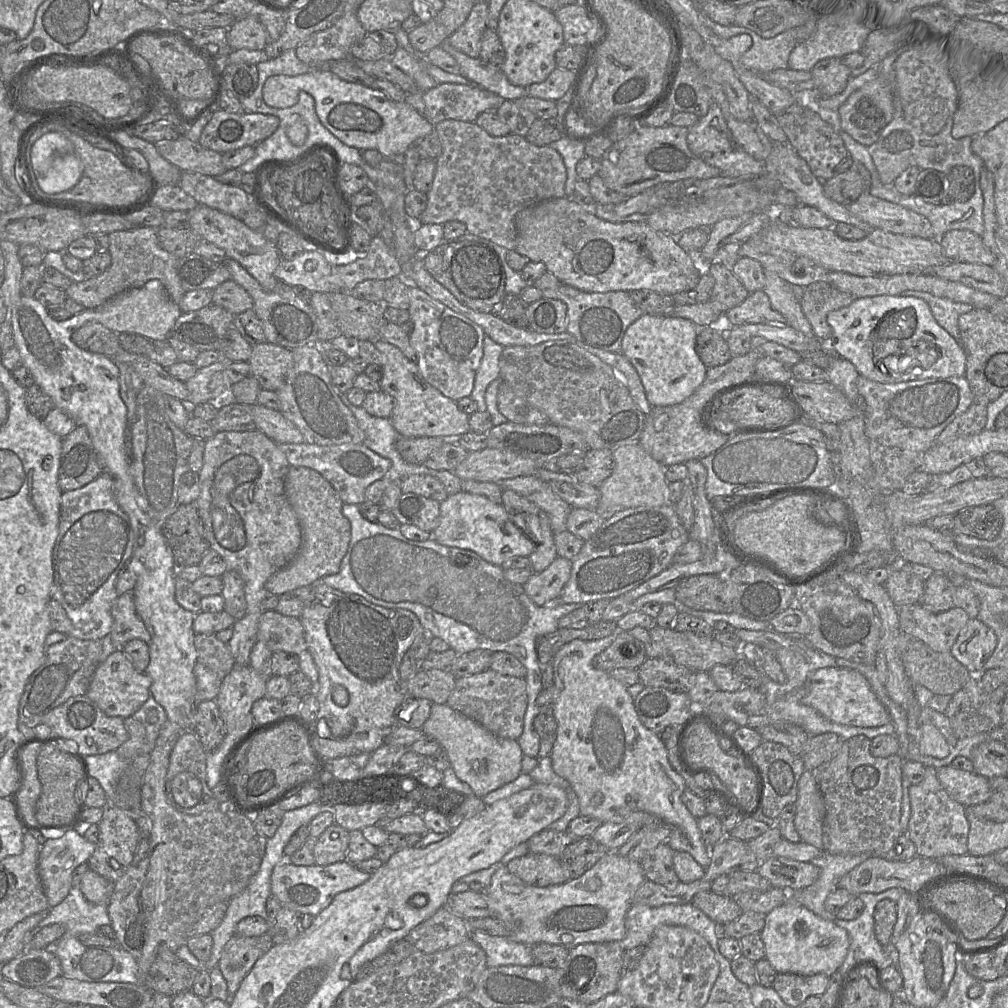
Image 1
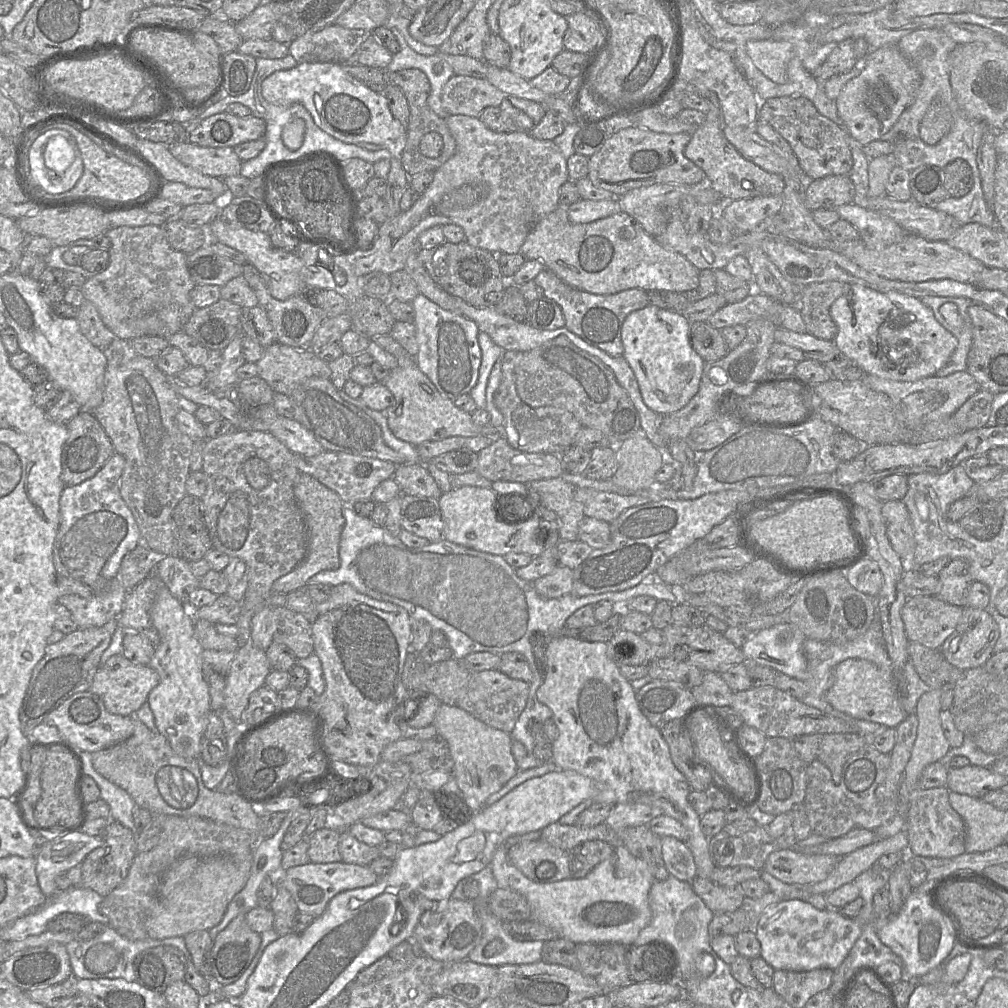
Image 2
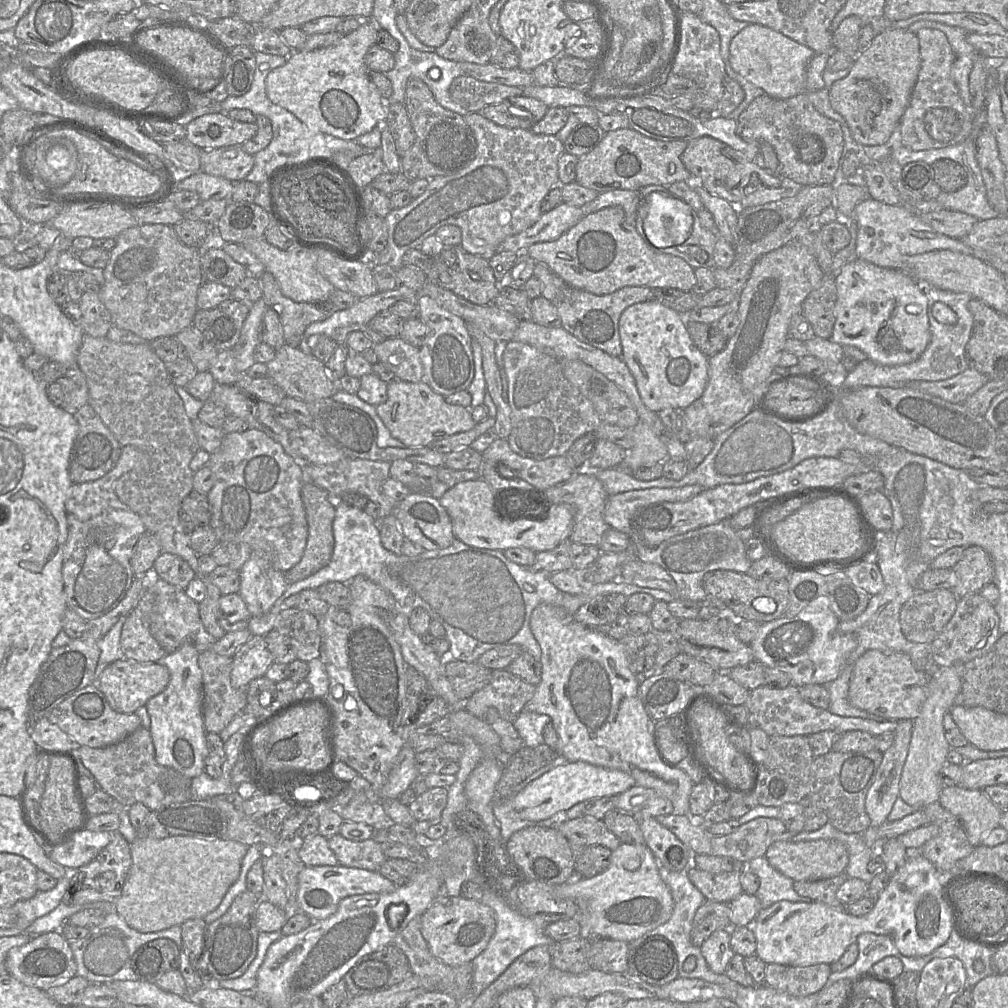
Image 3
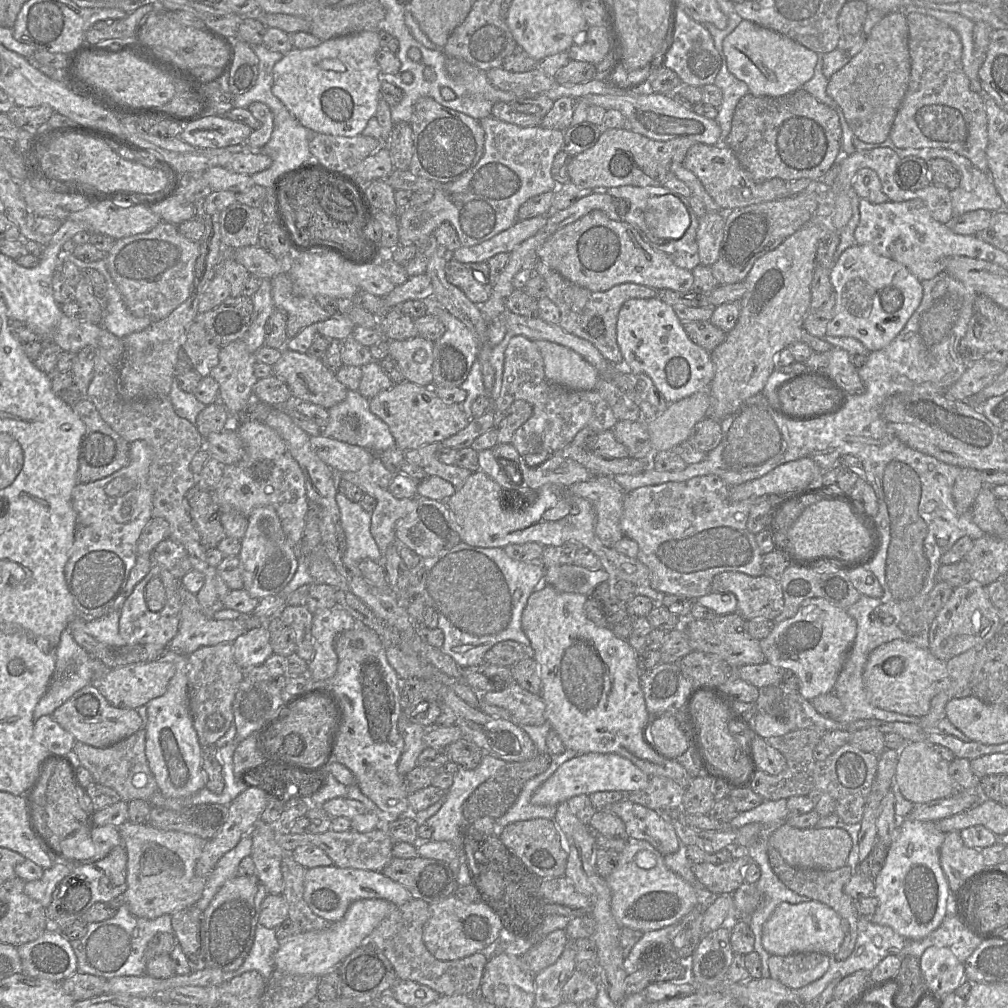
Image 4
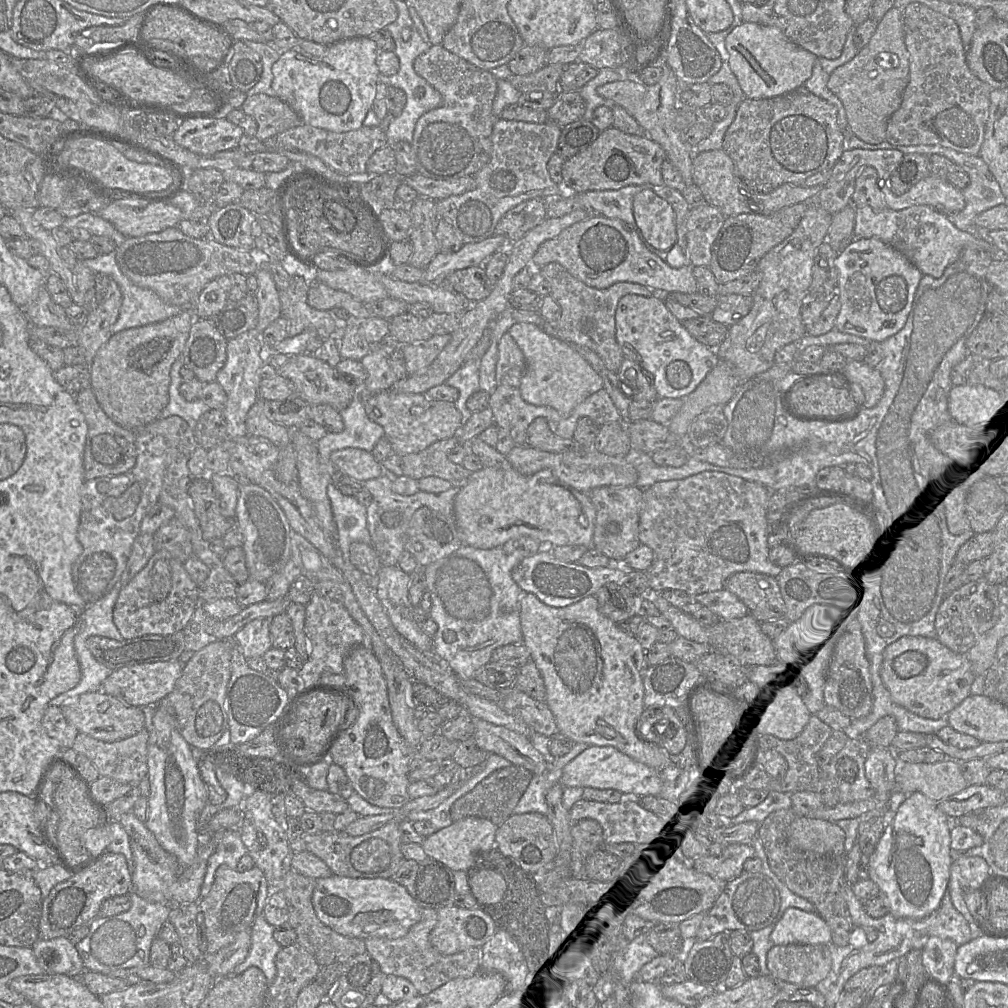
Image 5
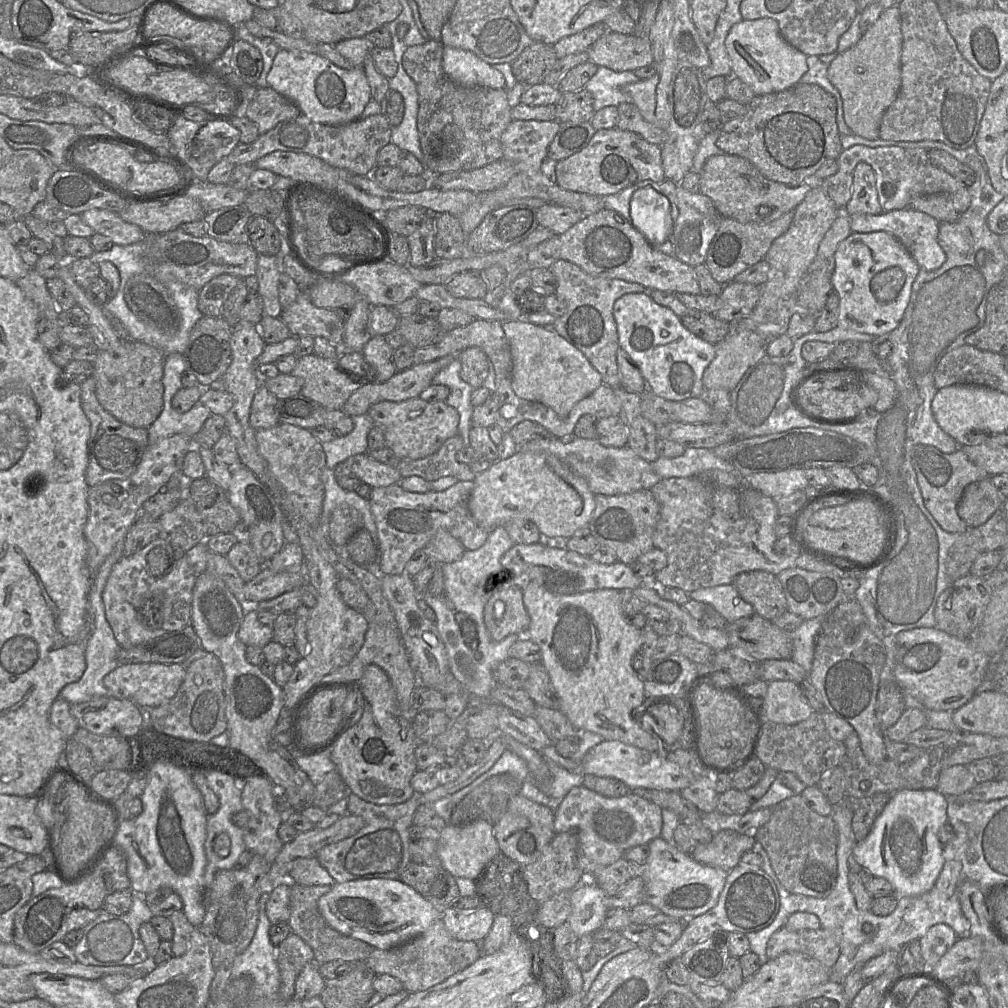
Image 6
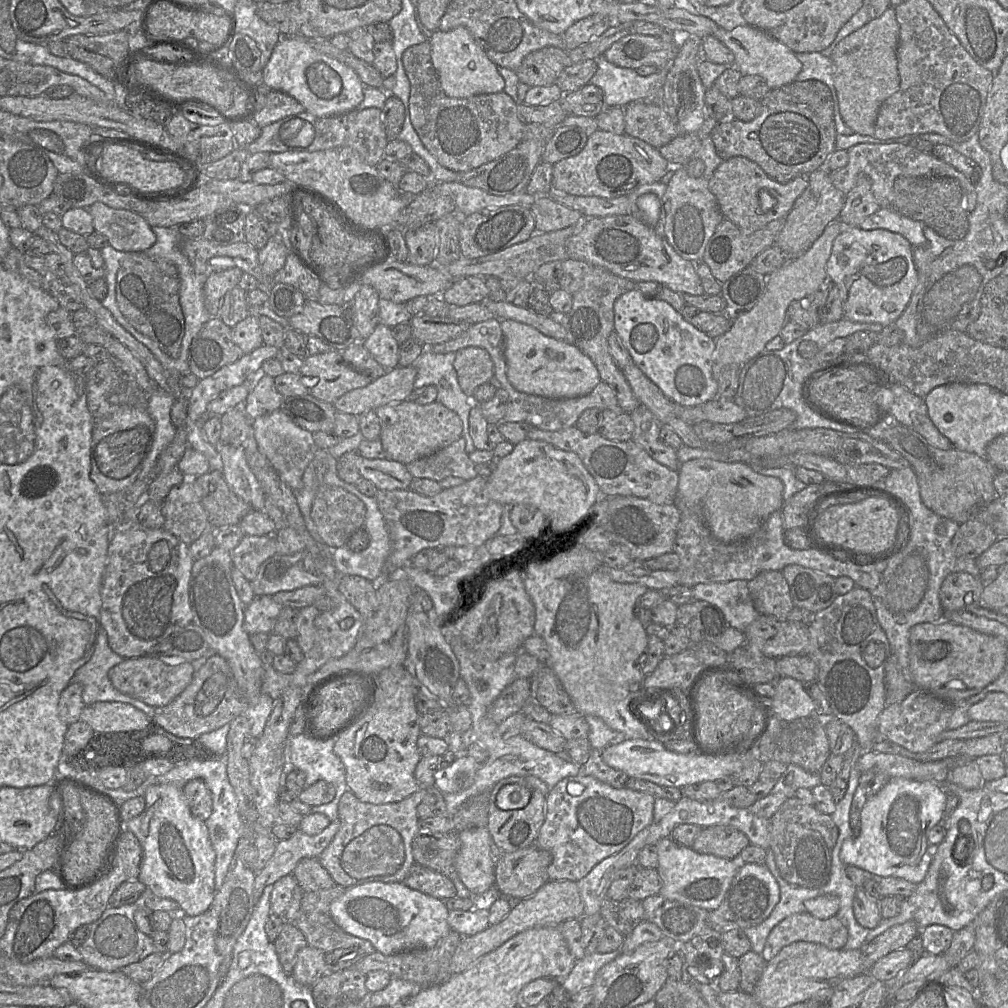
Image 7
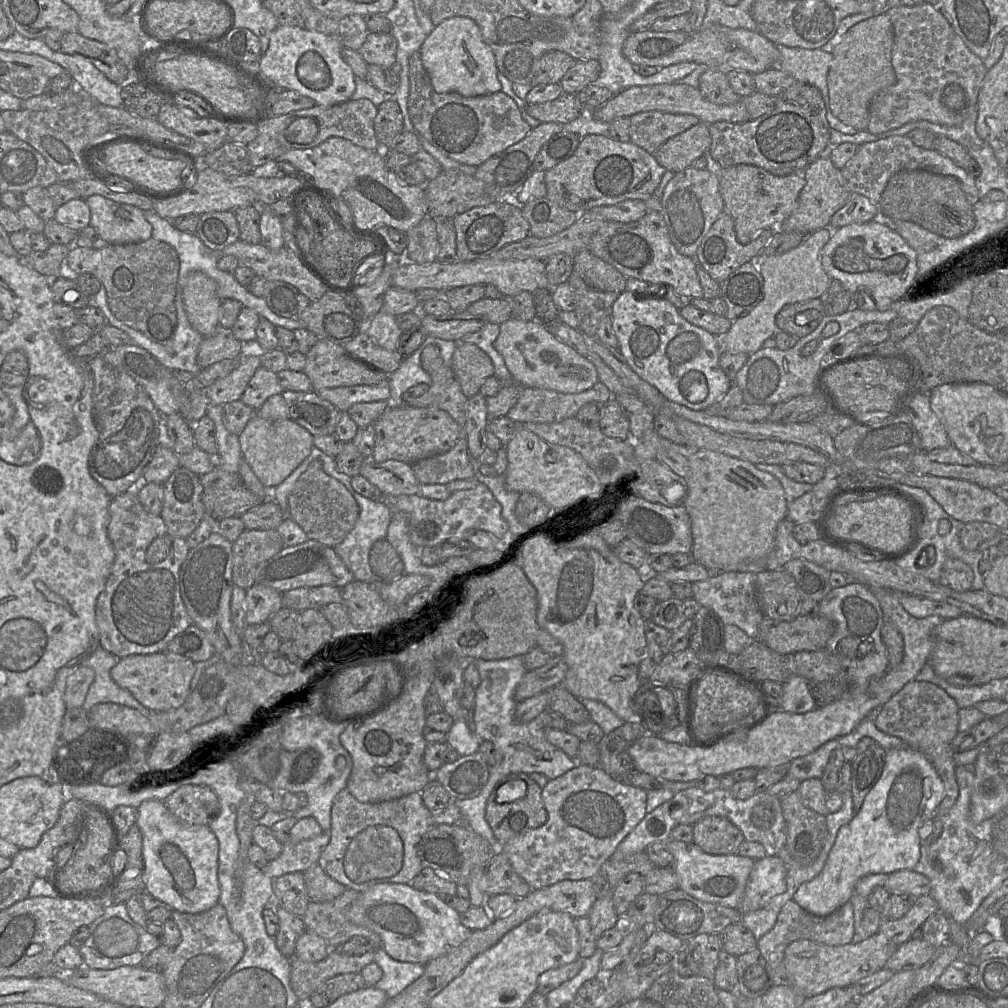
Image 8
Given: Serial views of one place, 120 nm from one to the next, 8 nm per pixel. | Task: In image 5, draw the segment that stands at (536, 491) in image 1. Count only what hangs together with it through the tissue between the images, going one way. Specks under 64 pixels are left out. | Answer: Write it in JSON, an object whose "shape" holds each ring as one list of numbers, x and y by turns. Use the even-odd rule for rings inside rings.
{"shape":[[637,486,597,487,587,492,596,508,596,520,593,532,593,546,611,561,624,561,626,555,635,550,639,540,639,520,643,505,644,489]]}

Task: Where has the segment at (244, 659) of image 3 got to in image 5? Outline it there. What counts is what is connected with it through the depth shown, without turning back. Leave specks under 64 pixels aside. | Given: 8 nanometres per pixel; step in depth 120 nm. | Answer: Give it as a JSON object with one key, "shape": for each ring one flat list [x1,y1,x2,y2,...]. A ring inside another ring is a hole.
{"shape":[[255,619,247,623,233,637,233,643,242,651,246,659,263,657,272,648,269,619]]}

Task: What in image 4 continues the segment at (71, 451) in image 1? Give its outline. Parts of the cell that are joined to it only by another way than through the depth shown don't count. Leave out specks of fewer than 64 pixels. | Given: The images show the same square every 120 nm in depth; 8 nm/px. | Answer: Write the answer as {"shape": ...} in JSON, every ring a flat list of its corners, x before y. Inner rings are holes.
{"shape":[[82,398,73,407,85,424,85,433,81,440,79,452,79,483,94,482,127,466,130,461,130,443,102,419,94,404,87,398]]}

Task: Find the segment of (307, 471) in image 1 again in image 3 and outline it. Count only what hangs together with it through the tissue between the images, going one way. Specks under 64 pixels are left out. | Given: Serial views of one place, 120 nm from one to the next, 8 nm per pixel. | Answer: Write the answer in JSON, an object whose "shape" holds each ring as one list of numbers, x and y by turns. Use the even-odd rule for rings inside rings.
{"shape":[[306,480,301,488,301,498,306,511,308,537,301,560,285,572,285,579,289,585,303,580,328,565,334,550,333,520,335,517,335,501,329,493]]}

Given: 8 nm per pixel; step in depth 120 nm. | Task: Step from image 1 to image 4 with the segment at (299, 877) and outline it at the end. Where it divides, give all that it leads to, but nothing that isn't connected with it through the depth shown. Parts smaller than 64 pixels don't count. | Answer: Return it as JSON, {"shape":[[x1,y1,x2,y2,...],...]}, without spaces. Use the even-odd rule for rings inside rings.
{"shape":[[335,865,307,869,304,877,305,902,319,917,330,923,340,921,350,905,360,899,383,899,400,907,410,901,410,892,382,872,354,868,339,868]]}

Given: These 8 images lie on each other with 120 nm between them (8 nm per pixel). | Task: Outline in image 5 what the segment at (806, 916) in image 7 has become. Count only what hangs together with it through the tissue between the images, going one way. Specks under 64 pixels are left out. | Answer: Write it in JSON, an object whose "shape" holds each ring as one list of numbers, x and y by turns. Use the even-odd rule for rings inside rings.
{"shape":[[827,944,773,945,767,967,776,981,816,987,829,974,832,958]]}

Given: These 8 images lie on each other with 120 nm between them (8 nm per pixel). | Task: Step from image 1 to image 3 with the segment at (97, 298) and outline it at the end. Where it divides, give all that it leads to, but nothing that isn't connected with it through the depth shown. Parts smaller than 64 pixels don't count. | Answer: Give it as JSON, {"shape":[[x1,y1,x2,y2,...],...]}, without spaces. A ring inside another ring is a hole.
{"shape":[[138,224,121,232,115,240,116,244,109,252,109,262,103,269,104,284,98,292,110,313,112,324,133,332,146,342,161,337,175,337,180,331,192,326,198,310,197,293,203,283,201,250,183,244,173,226,162,224]]}

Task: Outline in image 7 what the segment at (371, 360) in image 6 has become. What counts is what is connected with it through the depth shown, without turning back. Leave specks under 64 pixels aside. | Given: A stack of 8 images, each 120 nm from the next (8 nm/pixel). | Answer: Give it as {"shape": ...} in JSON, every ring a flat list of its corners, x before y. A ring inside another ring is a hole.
{"shape":[[379,323,362,343,387,371,399,365,398,351,400,344,393,337,390,327]]}

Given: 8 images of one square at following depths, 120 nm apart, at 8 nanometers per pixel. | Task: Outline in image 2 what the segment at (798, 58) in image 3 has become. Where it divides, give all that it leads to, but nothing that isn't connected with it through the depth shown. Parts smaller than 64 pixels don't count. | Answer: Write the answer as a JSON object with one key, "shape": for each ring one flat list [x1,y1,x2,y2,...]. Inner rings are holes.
{"shape":[[750,40,746,53,755,67,776,84,787,81,787,65,792,57,793,46,786,41]]}

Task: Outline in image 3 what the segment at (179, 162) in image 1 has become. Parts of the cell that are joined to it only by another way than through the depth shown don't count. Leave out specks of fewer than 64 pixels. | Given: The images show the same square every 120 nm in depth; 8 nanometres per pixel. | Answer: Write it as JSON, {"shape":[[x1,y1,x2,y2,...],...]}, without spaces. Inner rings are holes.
{"shape":[[241,145,202,149,201,171,225,178,231,182,246,179,254,166,254,156,245,152]]}

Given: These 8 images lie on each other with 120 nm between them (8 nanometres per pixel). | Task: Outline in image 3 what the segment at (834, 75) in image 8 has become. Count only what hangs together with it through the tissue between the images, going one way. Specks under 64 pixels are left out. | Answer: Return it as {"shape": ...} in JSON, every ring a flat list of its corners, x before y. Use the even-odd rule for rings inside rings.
{"shape":[[909,29,886,30,874,36,869,47,855,57,849,74,829,89,832,108,846,121,862,147,888,141,908,107,920,70,919,40]]}

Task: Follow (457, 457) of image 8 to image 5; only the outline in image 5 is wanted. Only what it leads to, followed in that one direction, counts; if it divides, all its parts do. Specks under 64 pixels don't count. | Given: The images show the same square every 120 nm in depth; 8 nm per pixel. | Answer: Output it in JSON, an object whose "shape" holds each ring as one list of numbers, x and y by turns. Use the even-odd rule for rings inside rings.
{"shape":[[454,436,440,440,423,451,402,456,403,475,416,480,429,476,440,477,451,482,453,487,463,487,472,473,448,458,449,452,459,443,457,436]]}

